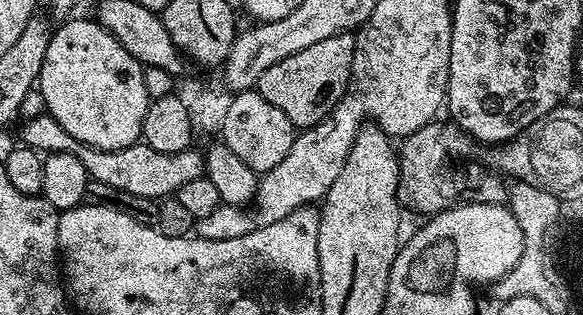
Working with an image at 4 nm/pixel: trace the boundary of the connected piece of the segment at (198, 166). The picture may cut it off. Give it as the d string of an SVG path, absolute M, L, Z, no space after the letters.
M48 112L37 118L24 119L25 127L21 130L20 141L42 155L67 152L79 156L83 160L83 168L87 168L90 179L99 184L111 184L111 188L119 188L119 192L131 192L131 196L147 196L154 200L164 200L176 195L183 184L191 184L191 180L199 180L205 169L205 156L200 149L190 148L183 152L164 154L155 152L155 148L144 144L128 146L119 150L96 150L77 142Z

